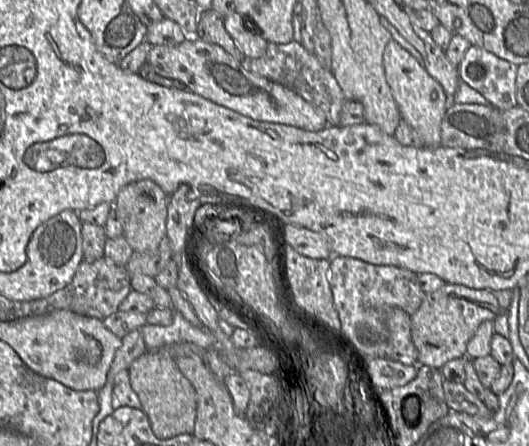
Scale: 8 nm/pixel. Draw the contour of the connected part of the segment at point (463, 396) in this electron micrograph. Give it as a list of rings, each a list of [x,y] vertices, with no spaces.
[[[444,380],[443,391],[450,411],[479,417],[491,417],[494,414],[478,397],[469,392],[463,384]]]

